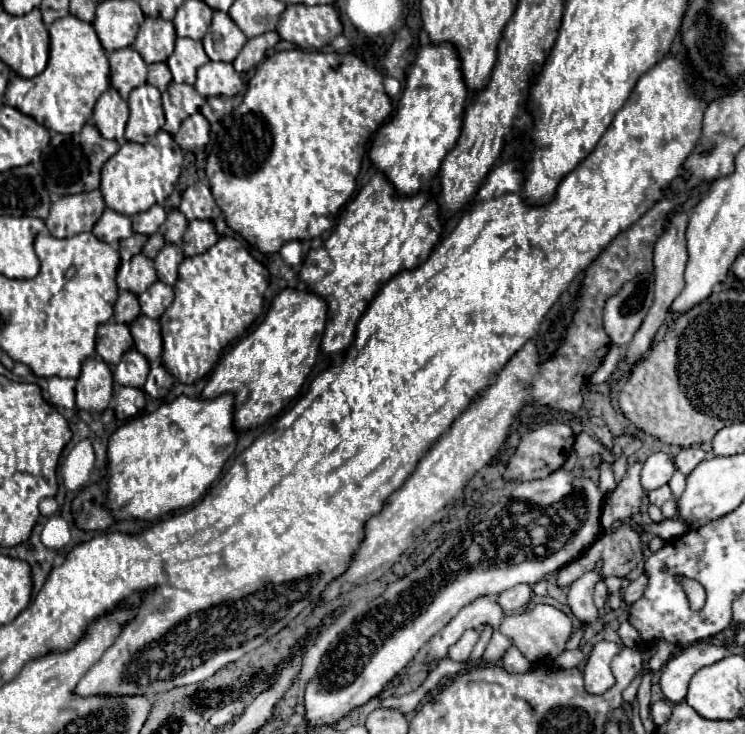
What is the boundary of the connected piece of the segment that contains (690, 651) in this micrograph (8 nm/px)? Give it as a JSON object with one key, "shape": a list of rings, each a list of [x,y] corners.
{"shape":[[[701,640],[701,642],[685,646],[675,656],[671,656],[671,660],[665,664],[661,678],[659,678],[661,692],[673,704],[683,702],[687,696],[689,680],[693,678],[693,674],[697,670],[701,670],[703,666],[709,666],[709,664],[723,660],[725,656],[727,656],[727,648],[715,646],[711,642]]]}

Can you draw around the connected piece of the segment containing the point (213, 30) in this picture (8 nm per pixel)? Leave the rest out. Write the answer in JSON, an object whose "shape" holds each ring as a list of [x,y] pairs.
{"shape":[[[215,12],[213,22],[209,26],[209,32],[203,38],[205,52],[211,60],[221,60],[221,62],[233,62],[235,56],[241,52],[245,46],[247,38],[239,30],[239,26],[229,18],[225,12]]]}

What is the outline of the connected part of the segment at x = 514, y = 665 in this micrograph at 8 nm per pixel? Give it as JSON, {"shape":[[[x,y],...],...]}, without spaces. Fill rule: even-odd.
{"shape":[[[509,648],[503,654],[503,668],[511,674],[523,674],[531,668],[531,662],[519,652],[519,648]]]}

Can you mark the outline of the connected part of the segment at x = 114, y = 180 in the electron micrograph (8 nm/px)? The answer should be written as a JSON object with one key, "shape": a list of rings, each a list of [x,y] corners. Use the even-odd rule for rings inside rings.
{"shape":[[[159,130],[157,136],[147,144],[125,142],[119,152],[105,162],[101,172],[101,192],[105,204],[125,216],[133,216],[137,212],[149,210],[155,204],[162,204],[175,190],[181,174],[181,164],[183,151],[165,130]]]}

